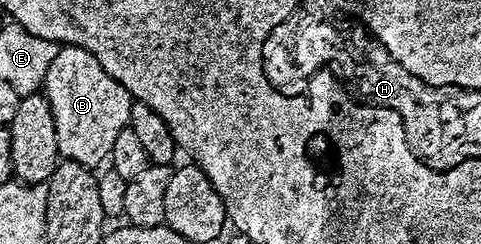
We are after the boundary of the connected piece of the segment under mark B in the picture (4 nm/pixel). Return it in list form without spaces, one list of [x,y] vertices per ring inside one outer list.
[[[60,46],[50,62],[42,81],[42,95],[50,102],[50,110],[54,118],[54,130],[58,134],[58,150],[64,160],[73,160],[84,165],[85,168],[95,169],[95,164],[100,164],[109,159],[114,146],[114,138],[123,128],[128,127],[130,110],[133,106],[132,95],[110,74],[106,74],[104,67],[84,48],[73,48],[71,46]]]

